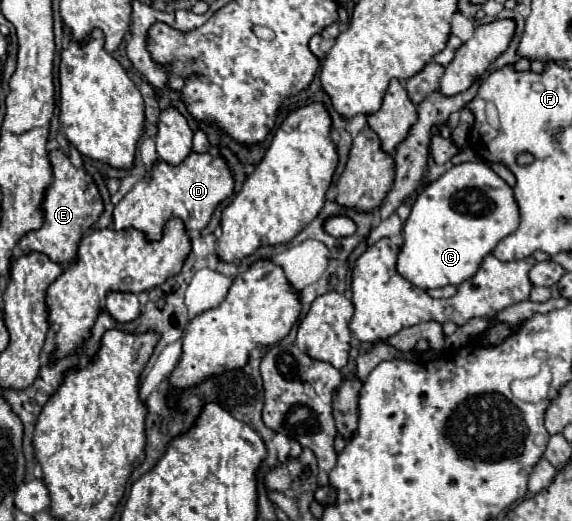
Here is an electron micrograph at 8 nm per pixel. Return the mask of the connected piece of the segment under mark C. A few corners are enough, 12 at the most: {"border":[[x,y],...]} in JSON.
{"border":[[485,162],[427,184],[397,258],[421,290],[471,278],[517,230]]}

